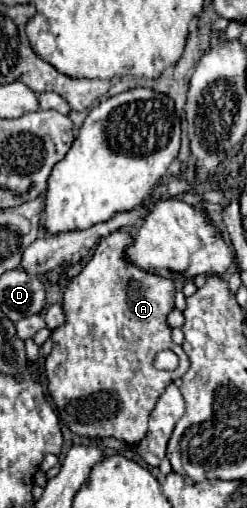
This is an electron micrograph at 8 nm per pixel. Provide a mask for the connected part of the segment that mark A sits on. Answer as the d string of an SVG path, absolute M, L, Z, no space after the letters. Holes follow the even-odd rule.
M114 231L112 235L104 237L88 265L68 283L62 299L66 323L54 329L50 335L54 349L46 357L44 373L56 411L72 433L90 439L116 437L128 445L136 445L146 435L148 415L154 409L158 397L170 383L188 371L190 361L184 349L172 341L172 329L166 323L168 313L174 309L174 281L130 265L124 259L124 251L130 245L130 239L132 237L124 231ZM162 349L172 349L178 355L180 365L174 371L158 371L152 365L154 355Z

